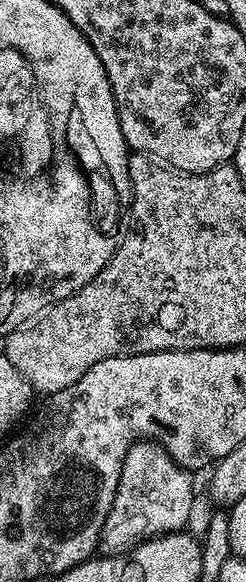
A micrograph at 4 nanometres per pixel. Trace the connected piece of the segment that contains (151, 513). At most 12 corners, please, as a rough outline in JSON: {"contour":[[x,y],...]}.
{"contour":[[164,447],[125,453],[103,555],[184,530],[192,472]]}

